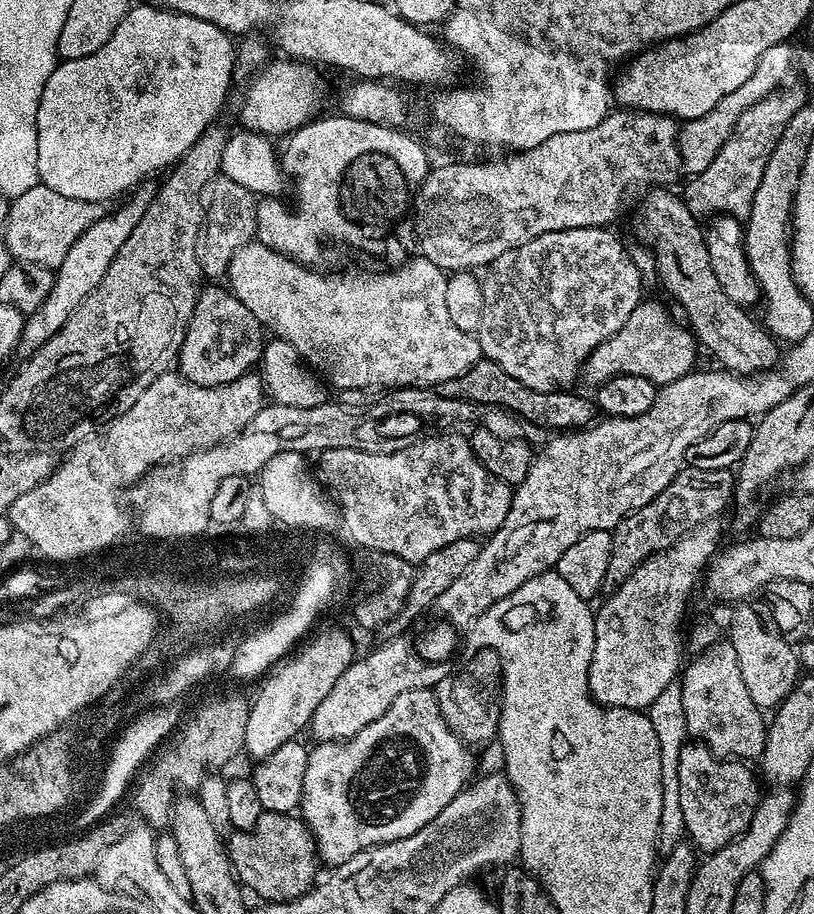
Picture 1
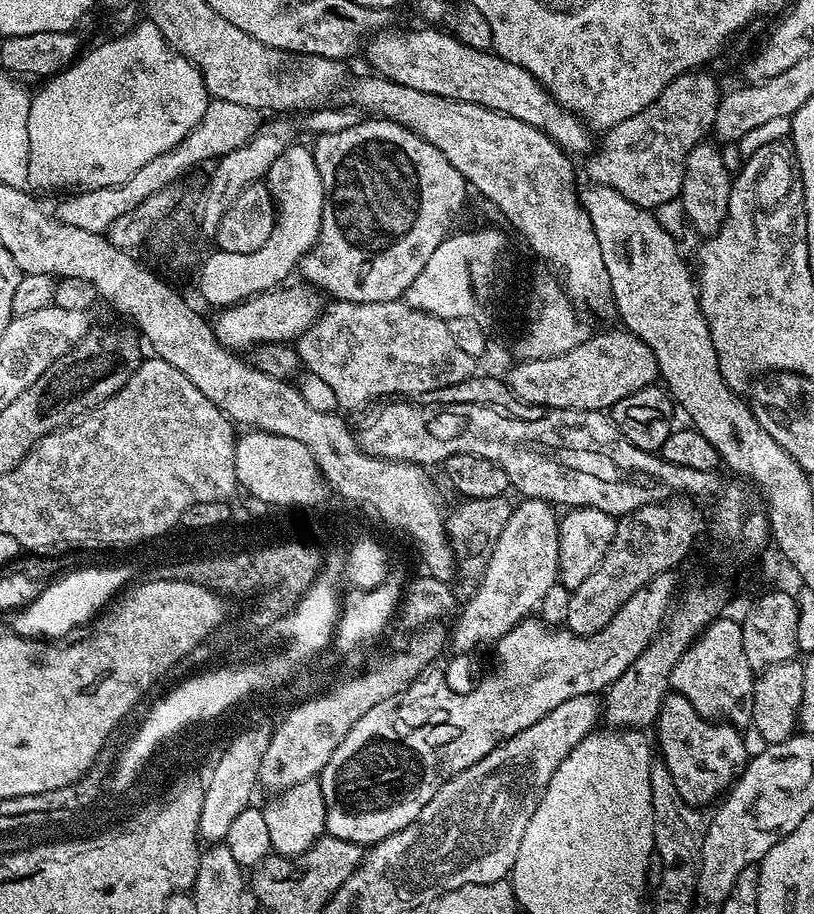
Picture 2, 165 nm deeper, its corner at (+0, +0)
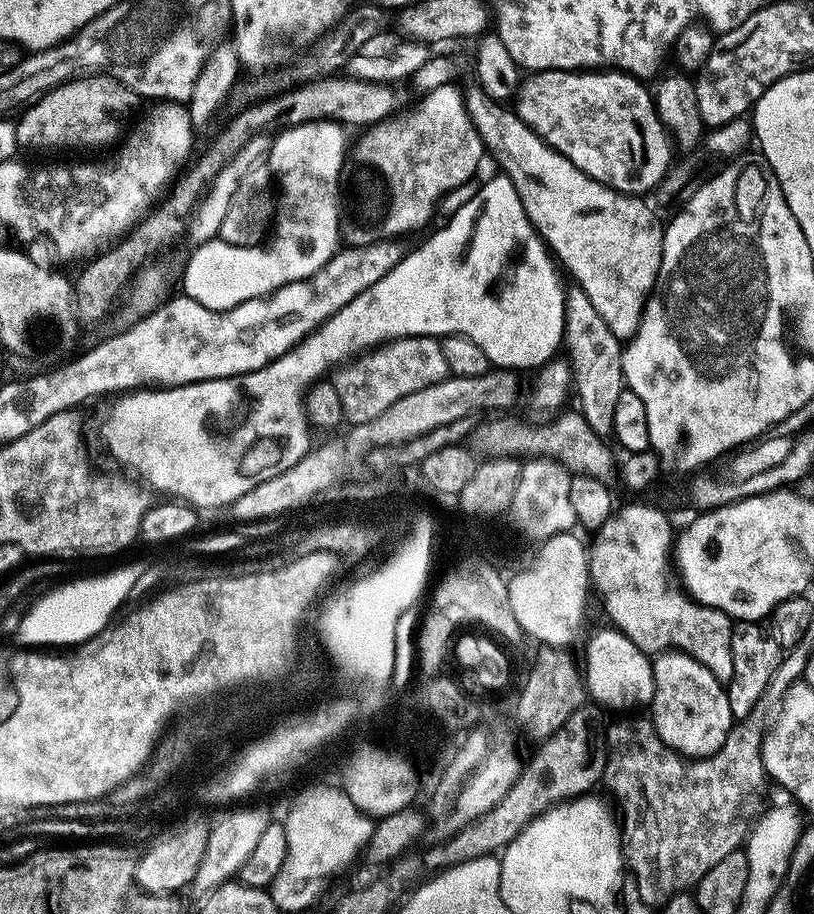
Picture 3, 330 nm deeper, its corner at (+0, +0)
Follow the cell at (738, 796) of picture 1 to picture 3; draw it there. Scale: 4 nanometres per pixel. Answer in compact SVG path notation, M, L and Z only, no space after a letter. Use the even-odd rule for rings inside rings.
M664 650L651 661L654 686L650 719L658 738L685 758L712 756L733 726L728 689L706 666L679 650Z

